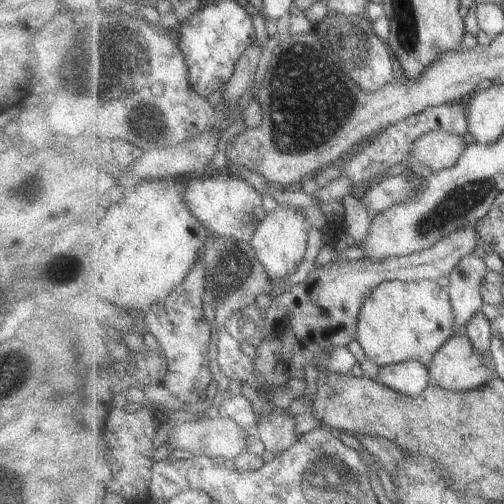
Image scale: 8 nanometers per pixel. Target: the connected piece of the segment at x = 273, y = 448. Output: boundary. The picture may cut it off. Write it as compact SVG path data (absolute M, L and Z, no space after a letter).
M274 406L270 412L262 411L261 415L259 436L268 450L277 456L298 444L303 434L299 437L296 434L296 414L290 415L290 410Z

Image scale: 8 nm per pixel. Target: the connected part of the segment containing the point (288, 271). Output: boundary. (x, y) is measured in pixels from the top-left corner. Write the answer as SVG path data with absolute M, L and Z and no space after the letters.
M279 204L275 210L266 215L264 222L260 224L254 239L250 244L256 249L258 258L268 270L270 282L277 282L285 276L290 277L304 260L308 252L308 238L310 238L312 224L306 218L306 212L301 207L290 206L290 204Z

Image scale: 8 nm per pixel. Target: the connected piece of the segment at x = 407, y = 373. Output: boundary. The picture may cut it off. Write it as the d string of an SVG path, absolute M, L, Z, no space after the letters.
M407 360L381 367L380 374L376 374L375 378L402 394L420 396L431 385L430 376L429 368L424 362Z

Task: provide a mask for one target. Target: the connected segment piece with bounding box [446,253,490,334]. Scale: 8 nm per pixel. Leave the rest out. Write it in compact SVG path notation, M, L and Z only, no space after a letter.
M472 253L463 258L449 276L446 288L450 292L452 306L456 308L456 332L466 333L468 322L481 312L485 303L482 290L488 272L490 266L486 264L485 258Z

